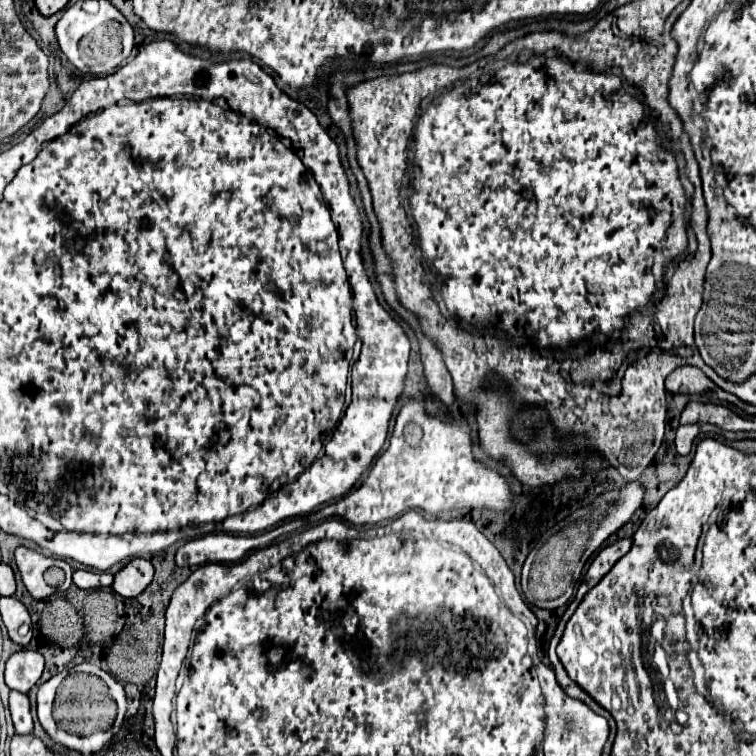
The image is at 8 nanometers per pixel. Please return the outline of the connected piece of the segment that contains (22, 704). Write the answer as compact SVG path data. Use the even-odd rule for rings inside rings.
M19 691L9 693L9 709L15 725L15 733L27 735L33 731L33 719L31 719L31 709L29 709L29 697Z

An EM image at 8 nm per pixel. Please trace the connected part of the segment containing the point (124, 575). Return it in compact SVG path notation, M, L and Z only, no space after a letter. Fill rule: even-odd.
M131 559L121 571L115 573L113 591L121 597L137 597L153 579L153 565L147 559Z

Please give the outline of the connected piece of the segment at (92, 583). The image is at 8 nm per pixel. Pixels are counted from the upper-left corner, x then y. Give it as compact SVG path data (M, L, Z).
M75 571L73 583L79 589L97 589L99 587L99 573L97 571Z

